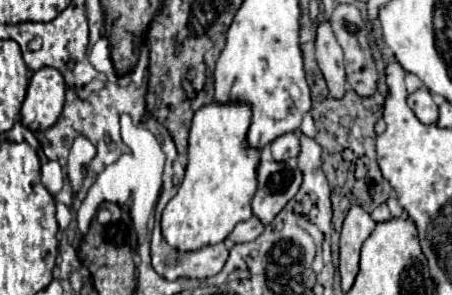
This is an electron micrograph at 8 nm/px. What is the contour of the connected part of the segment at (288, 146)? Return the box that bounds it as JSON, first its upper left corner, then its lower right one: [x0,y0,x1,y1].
[270,133,300,161]

